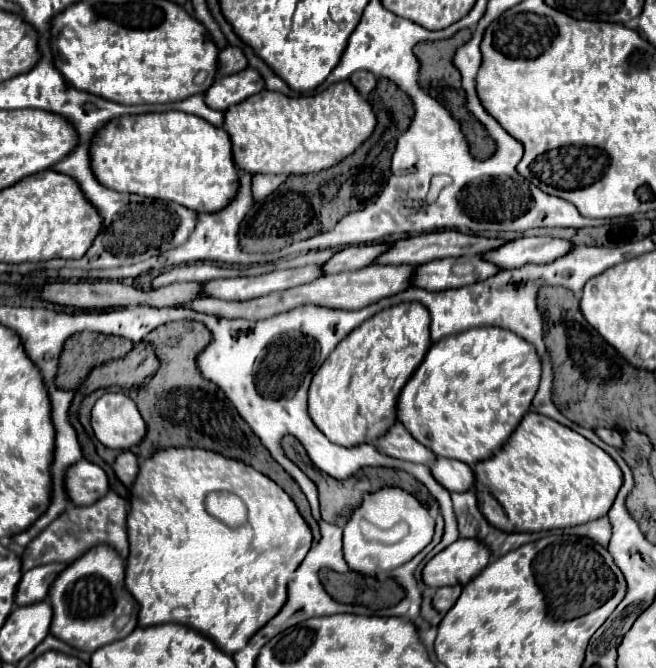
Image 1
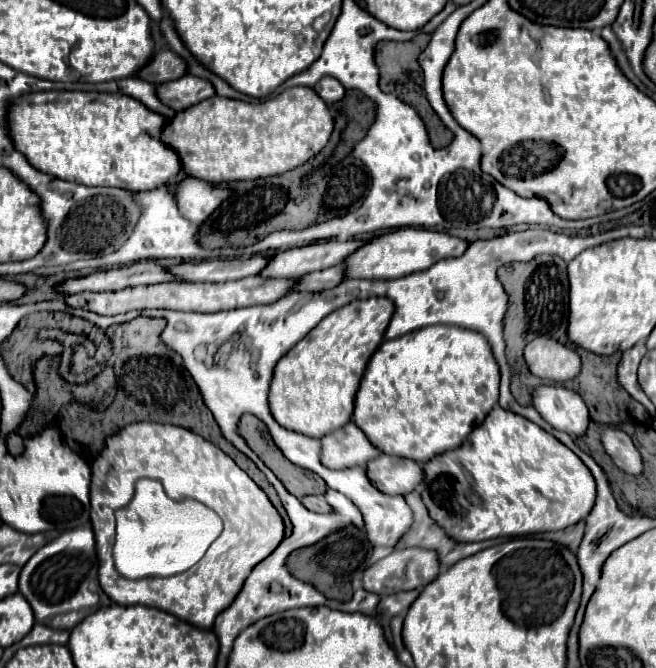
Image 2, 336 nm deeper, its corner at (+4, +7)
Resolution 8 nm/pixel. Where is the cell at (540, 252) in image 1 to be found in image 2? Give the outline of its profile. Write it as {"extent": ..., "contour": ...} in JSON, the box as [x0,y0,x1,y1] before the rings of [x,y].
{"extent":[347,228,469,278],"contour":[[[403,228],[389,232],[385,236],[373,238],[369,244],[353,252],[347,258],[347,276],[349,278],[403,278],[413,272],[423,272],[431,268],[437,260],[457,258],[469,246],[467,240],[449,236],[445,232],[423,230],[423,228]]]}

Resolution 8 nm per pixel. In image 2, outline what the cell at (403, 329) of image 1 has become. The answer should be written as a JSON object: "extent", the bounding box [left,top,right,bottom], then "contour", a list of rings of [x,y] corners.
{"extent":[269,298,395,438],"contour":[[[389,298],[355,300],[331,312],[297,346],[293,346],[289,354],[277,362],[271,382],[269,406],[275,420],[285,428],[311,438],[323,438],[345,426],[353,416],[355,394],[365,368],[383,342],[393,310],[395,304]]]}

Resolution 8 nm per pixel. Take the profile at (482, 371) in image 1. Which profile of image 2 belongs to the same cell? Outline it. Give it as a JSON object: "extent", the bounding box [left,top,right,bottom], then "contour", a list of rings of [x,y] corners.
{"extent":[353,326,501,462],"contour":[[[425,326],[401,338],[385,340],[381,350],[371,356],[355,398],[353,420],[385,454],[425,462],[441,452],[459,448],[467,440],[469,432],[497,404],[499,382],[501,372],[485,336],[459,326]]]}

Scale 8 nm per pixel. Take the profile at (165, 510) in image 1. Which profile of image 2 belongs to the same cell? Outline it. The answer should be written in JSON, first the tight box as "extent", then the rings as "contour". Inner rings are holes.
{"extent":[91,422,285,630],"contour":[[[139,422],[129,424],[121,432],[107,438],[103,452],[91,464],[91,524],[95,532],[95,546],[99,556],[99,584],[105,594],[121,604],[141,604],[165,610],[197,628],[211,630],[215,618],[229,608],[243,588],[243,580],[249,570],[265,556],[273,554],[273,548],[285,538],[285,526],[281,514],[275,510],[267,494],[241,470],[231,456],[219,450],[209,440],[171,424]],[[141,478],[159,480],[171,500],[197,500],[217,512],[225,528],[213,542],[213,548],[205,552],[205,560],[189,572],[167,578],[125,580],[117,576],[113,568],[113,536],[115,536],[115,510],[129,504],[133,498],[133,486]]]}

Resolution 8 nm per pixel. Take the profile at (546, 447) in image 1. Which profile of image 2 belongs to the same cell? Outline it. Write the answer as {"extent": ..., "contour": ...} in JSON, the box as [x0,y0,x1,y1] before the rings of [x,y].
{"extent":[417,406,597,542],"contour":[[[495,406],[489,412],[483,424],[469,434],[461,448],[435,456],[423,464],[423,470],[425,480],[417,490],[423,496],[429,516],[457,542],[481,542],[501,536],[517,538],[537,532],[563,530],[579,520],[585,520],[597,498],[595,480],[577,454],[573,454],[555,436],[549,436],[531,420],[503,410],[501,406]]]}

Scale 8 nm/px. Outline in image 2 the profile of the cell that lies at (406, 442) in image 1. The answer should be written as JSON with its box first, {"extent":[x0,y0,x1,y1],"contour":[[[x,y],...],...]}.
{"extent":[321,422,383,468],"contour":[[[347,422],[343,428],[327,434],[325,438],[321,438],[321,444],[321,460],[329,468],[365,466],[369,464],[369,460],[383,454],[369,442],[365,432],[355,422]]]}

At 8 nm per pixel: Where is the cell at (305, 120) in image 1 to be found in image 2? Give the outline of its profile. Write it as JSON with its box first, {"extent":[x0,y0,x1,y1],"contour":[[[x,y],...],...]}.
{"extent":[163,86,335,184],"contour":[[[297,86],[297,88],[287,88],[281,94],[255,104],[223,98],[223,96],[213,96],[209,100],[203,100],[201,104],[177,112],[177,116],[165,126],[163,140],[171,148],[175,148],[189,176],[213,184],[221,184],[233,180],[267,178],[303,166],[307,160],[317,156],[327,146],[333,130],[335,130],[335,116],[331,114],[329,106],[321,100],[321,96],[317,96],[313,88]]]}

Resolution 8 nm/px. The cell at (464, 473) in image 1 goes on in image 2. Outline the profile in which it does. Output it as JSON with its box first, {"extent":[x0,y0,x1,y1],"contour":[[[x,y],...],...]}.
{"extent":[367,454,423,494],"contour":[[[381,454],[377,460],[367,464],[369,480],[385,494],[409,494],[421,484],[423,466],[415,460]]]}

